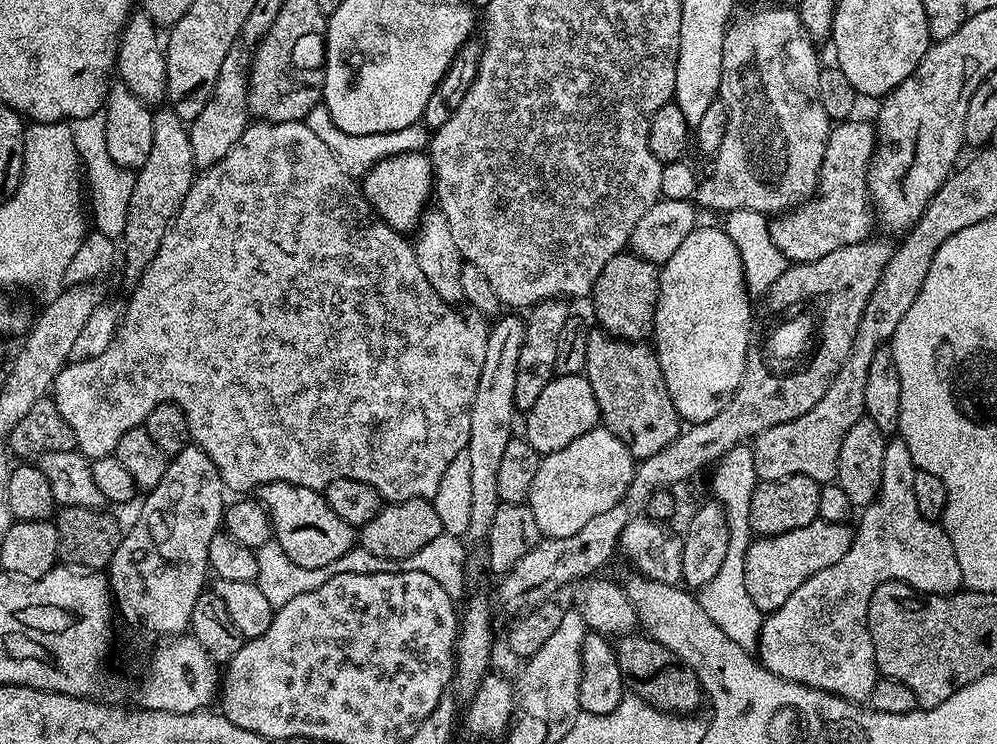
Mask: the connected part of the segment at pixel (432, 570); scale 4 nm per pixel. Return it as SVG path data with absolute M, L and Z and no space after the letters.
M446 532L438 538L434 538L434 542L422 546L422 550L418 550L418 554L410 554L410 558L405 560L378 558L374 554L370 554L370 550L354 546L349 552L342 554L342 558L338 558L338 562L330 562L330 566L307 568L306 566L294 566L294 562L290 562L290 558L286 558L282 546L278 546L274 542L263 544L261 548L255 549L255 553L258 558L258 574L254 582L260 587L266 602L270 602L270 606L274 610L286 606L286 602L290 602L290 598L298 598L298 594L318 590L318 586L322 586L322 582L330 582L330 578L334 578L338 574L350 574L351 572L354 574L370 574L371 572L430 574L430 578L434 578L434 582L438 582L438 586L442 586L442 590L446 590L446 594L460 598L464 592L466 565L470 555L469 549L461 537L452 536Z

